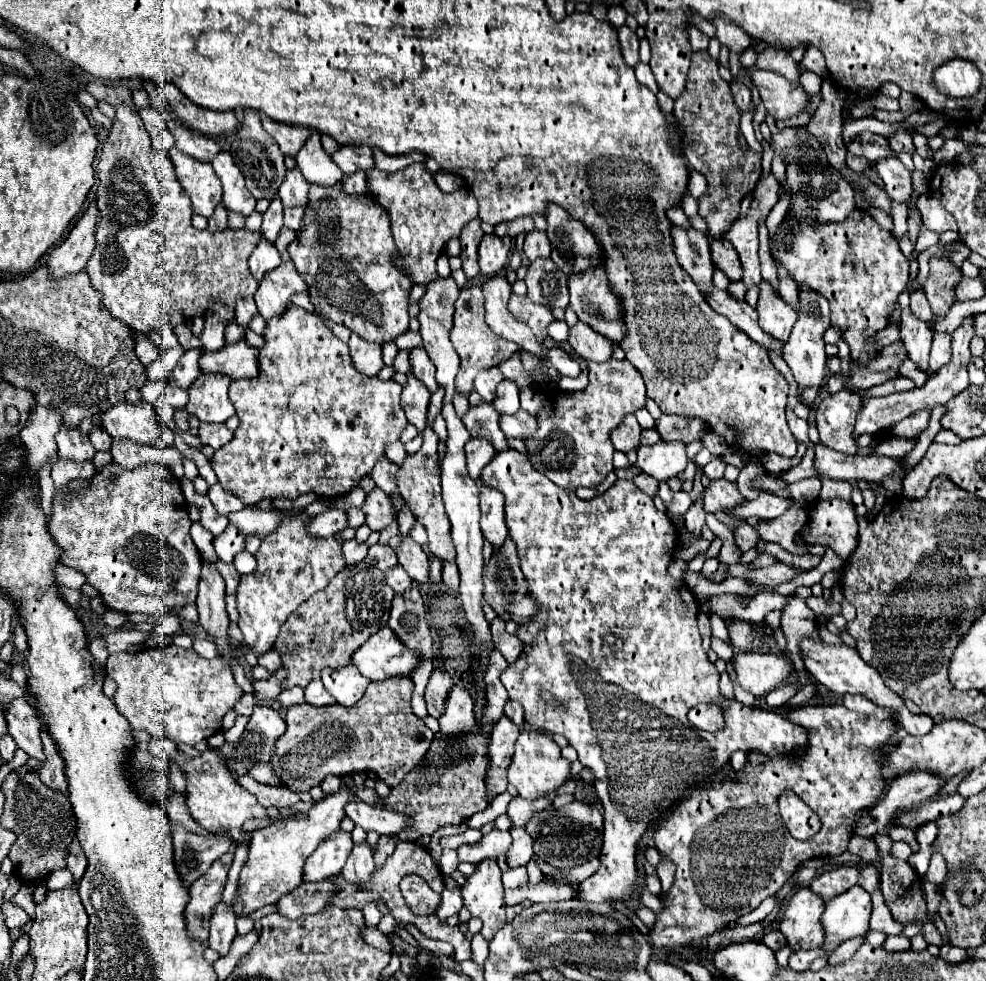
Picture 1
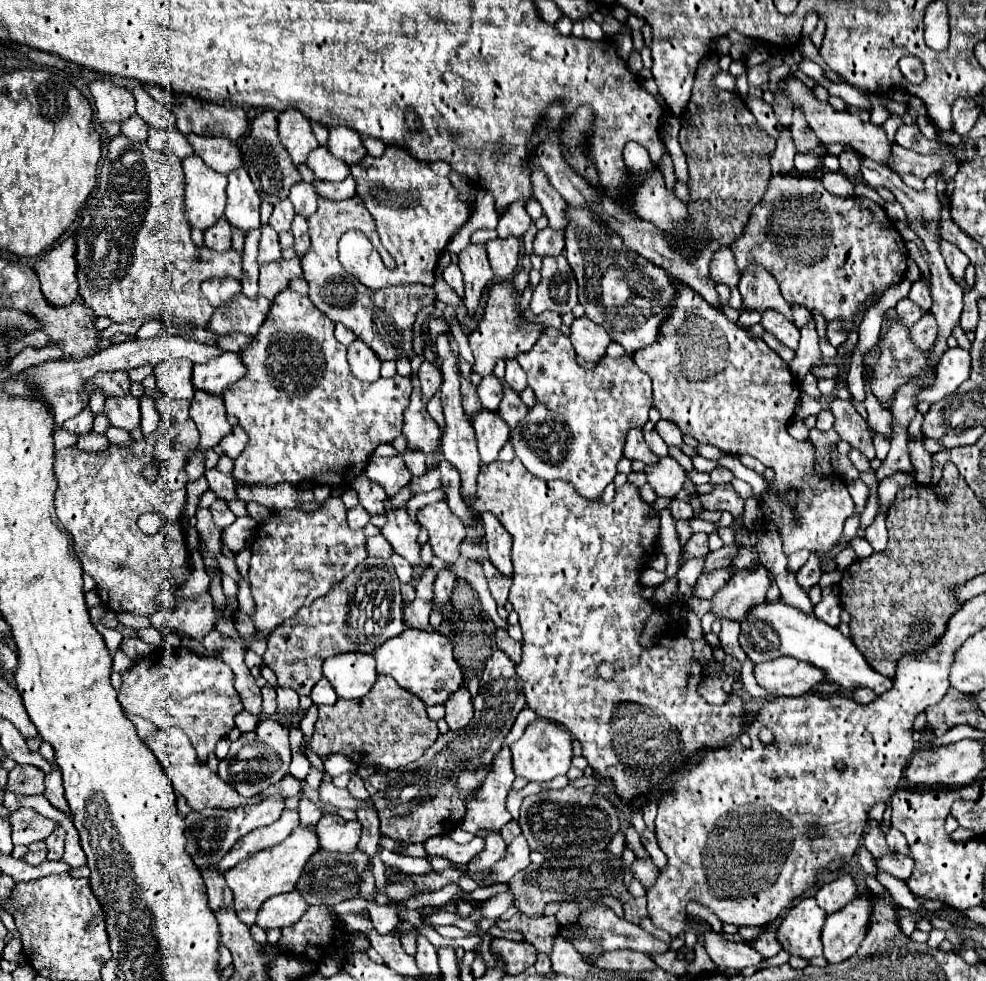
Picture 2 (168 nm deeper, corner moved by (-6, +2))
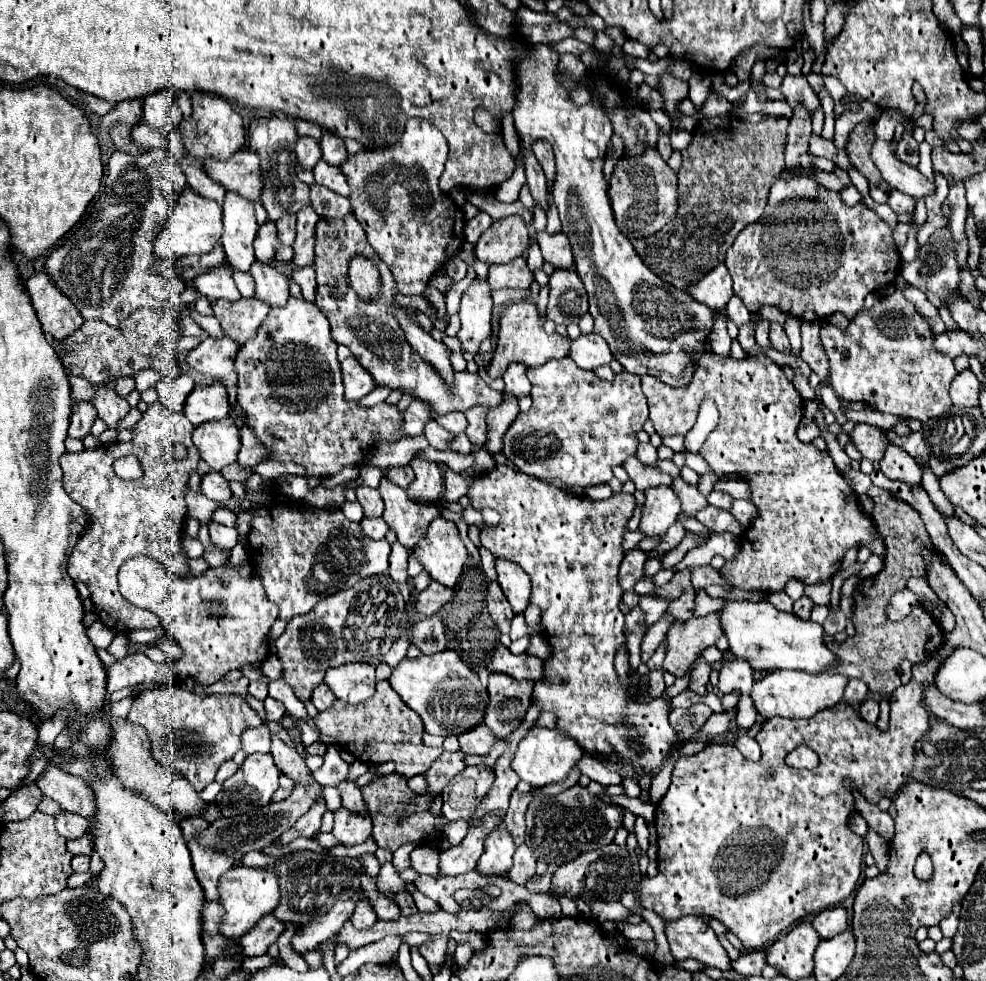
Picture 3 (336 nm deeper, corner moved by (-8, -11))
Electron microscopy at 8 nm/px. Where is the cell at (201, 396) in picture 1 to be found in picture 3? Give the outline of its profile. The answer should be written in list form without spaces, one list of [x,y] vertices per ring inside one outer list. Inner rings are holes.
[[[231,418],[205,422],[193,430],[193,444],[197,446],[201,460],[205,460],[211,470],[219,472],[237,460],[239,432]]]

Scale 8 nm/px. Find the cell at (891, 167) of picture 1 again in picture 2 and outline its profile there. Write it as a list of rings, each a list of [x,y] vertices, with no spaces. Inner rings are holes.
[[[941,241],[941,253],[943,253],[943,259],[947,263],[947,269],[949,273],[953,275],[955,283],[963,287],[963,293],[967,289],[967,283],[965,283],[965,267],[969,265],[969,259],[959,251],[959,247],[955,247],[953,243],[949,241]]]

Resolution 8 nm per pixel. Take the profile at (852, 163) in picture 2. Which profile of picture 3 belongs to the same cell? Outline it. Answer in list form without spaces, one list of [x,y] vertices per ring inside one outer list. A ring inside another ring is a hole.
[[[839,168],[835,172],[831,172],[831,174],[827,174],[827,172],[815,172],[813,178],[815,178],[815,182],[819,186],[823,186],[827,190],[835,190],[835,192],[839,192],[839,190],[843,190],[843,188],[847,188],[851,184],[849,174],[845,170],[839,170]]]

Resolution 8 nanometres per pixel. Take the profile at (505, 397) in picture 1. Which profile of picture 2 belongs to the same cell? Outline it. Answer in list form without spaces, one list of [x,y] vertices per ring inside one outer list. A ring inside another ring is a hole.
[[[507,359],[505,361],[505,381],[515,389],[515,391],[523,391],[527,387],[527,379],[525,379],[525,371],[521,369],[521,365],[515,359]]]

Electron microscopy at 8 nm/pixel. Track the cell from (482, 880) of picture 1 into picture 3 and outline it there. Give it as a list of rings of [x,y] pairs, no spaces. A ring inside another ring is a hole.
[[[497,828],[495,832],[491,832],[491,836],[487,836],[487,844],[485,850],[475,866],[475,870],[483,876],[503,876],[509,872],[509,868],[513,866],[511,856],[515,852],[515,844],[509,836],[509,832],[503,828]]]

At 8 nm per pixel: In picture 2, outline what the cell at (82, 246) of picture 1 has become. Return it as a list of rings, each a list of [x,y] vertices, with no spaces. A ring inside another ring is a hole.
[[[69,237],[47,251],[33,267],[41,281],[41,293],[53,307],[65,307],[77,299],[77,261],[73,255],[75,239]]]

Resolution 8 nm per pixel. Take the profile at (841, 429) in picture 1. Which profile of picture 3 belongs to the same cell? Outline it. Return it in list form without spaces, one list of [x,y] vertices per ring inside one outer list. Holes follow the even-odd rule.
[[[855,424],[853,432],[849,434],[853,446],[863,454],[863,458],[875,462],[881,460],[883,456],[883,444],[887,444],[889,440],[883,436],[881,428],[869,426],[869,424]]]

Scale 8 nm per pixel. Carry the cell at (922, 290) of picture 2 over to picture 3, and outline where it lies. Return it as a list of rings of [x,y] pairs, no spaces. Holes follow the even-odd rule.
[[[937,230],[925,246],[921,246],[913,262],[903,264],[901,276],[921,292],[937,294],[939,300],[959,284],[959,266],[955,264],[955,250],[951,232]]]

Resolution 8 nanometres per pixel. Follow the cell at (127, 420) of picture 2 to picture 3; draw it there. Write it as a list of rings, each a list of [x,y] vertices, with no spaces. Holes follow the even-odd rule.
[[[103,384],[97,386],[97,394],[95,394],[95,400],[93,400],[93,406],[97,408],[99,412],[99,418],[111,428],[115,430],[117,424],[129,414],[131,406],[127,404],[125,398],[117,396],[115,390],[107,390]]]

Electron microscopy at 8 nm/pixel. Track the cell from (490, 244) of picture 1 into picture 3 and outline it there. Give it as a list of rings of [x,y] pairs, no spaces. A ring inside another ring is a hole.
[[[515,258],[507,264],[491,264],[487,282],[491,288],[529,288],[533,280],[525,258]]]

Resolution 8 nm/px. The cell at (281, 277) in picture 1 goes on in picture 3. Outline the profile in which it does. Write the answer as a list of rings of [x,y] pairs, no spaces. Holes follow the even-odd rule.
[[[255,262],[251,266],[251,276],[255,278],[255,298],[269,306],[285,306],[289,300],[289,278],[279,274],[273,266]]]

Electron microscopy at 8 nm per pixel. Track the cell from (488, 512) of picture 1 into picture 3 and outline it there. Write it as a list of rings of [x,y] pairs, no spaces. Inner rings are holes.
[[[495,558],[495,568],[497,568],[497,582],[503,588],[513,612],[523,614],[527,608],[527,596],[531,594],[531,580],[527,572],[523,572],[523,568],[503,558]]]

